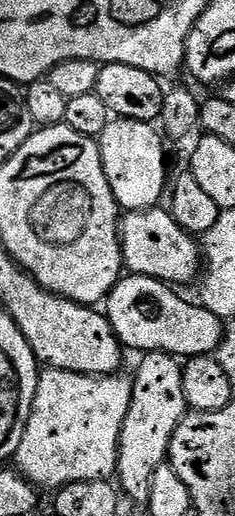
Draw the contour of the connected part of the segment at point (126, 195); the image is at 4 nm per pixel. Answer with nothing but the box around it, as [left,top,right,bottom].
[97,117,168,213]

